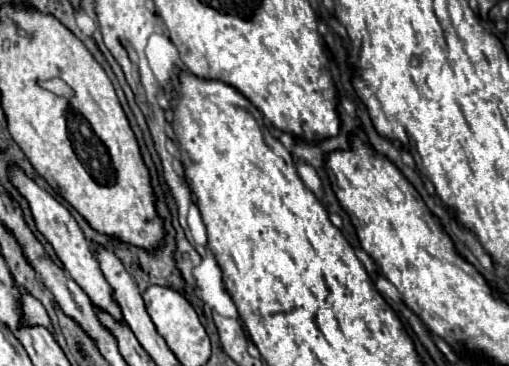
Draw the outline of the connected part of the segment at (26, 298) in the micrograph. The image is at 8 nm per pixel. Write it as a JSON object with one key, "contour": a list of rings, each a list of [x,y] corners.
{"contour":[[[21,290],[21,302],[23,302],[23,312],[25,312],[25,322],[27,324],[45,324],[45,328],[51,330],[49,316],[39,300],[35,300],[31,294]]]}

